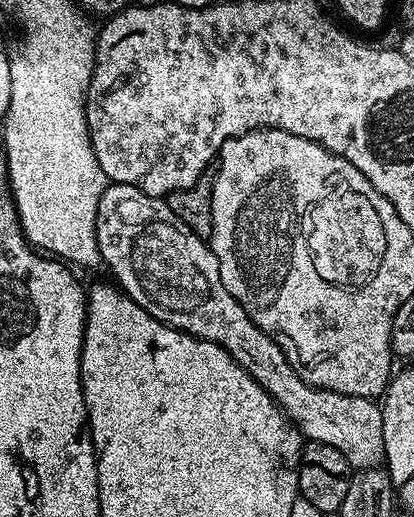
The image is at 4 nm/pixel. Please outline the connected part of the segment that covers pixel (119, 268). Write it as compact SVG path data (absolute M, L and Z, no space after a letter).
M110 183L105 193L99 198L97 214L97 240L99 254L102 261L113 271L112 279L116 281L122 292L125 292L147 314L154 316L159 322L170 324L173 328L178 328L181 332L186 332L189 336L195 336L198 340L215 342L251 374L263 390L285 413L293 427L300 430L302 437L306 441L314 440L323 442L323 446L335 446L343 458L347 458L350 469L360 470L362 468L375 468L384 461L383 442L383 414L382 405L376 399L367 396L348 396L347 394L335 394L331 390L323 390L303 382L299 374L287 362L283 350L231 298L227 286L223 286L221 275L219 274L219 262L215 258L212 247L206 241L200 240L183 222L179 222L179 217L175 210L171 210L168 199L151 194L143 194L135 186L126 184Z

